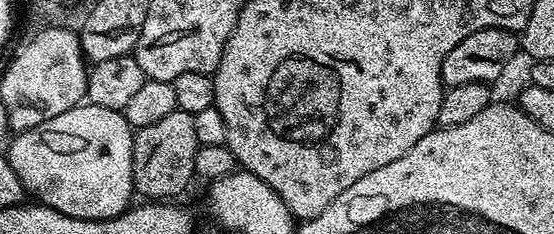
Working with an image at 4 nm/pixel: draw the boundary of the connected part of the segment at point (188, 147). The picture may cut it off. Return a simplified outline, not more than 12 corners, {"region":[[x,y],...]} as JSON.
{"region":[[192,114],[132,134],[132,188],[176,199],[194,181]]}

